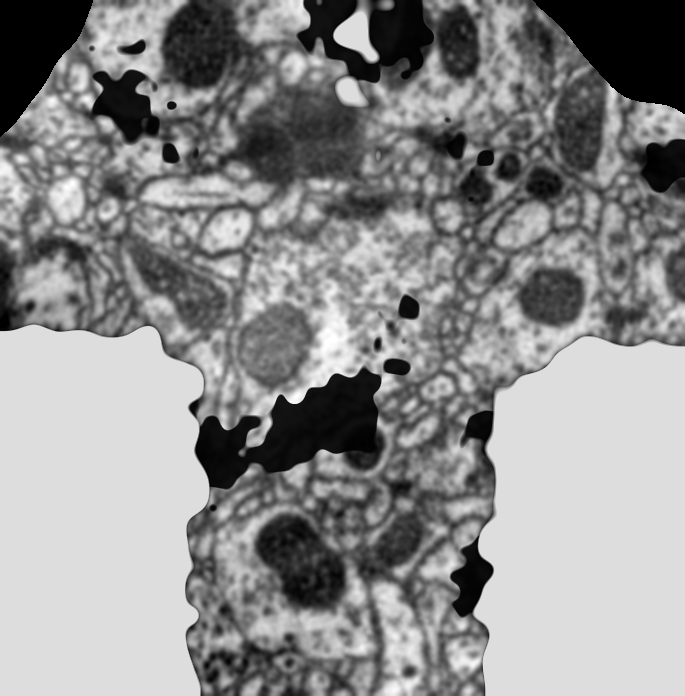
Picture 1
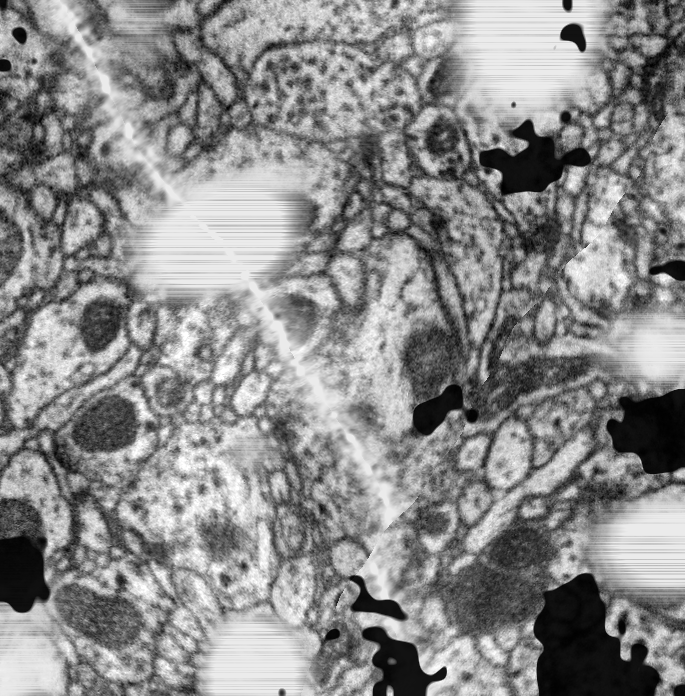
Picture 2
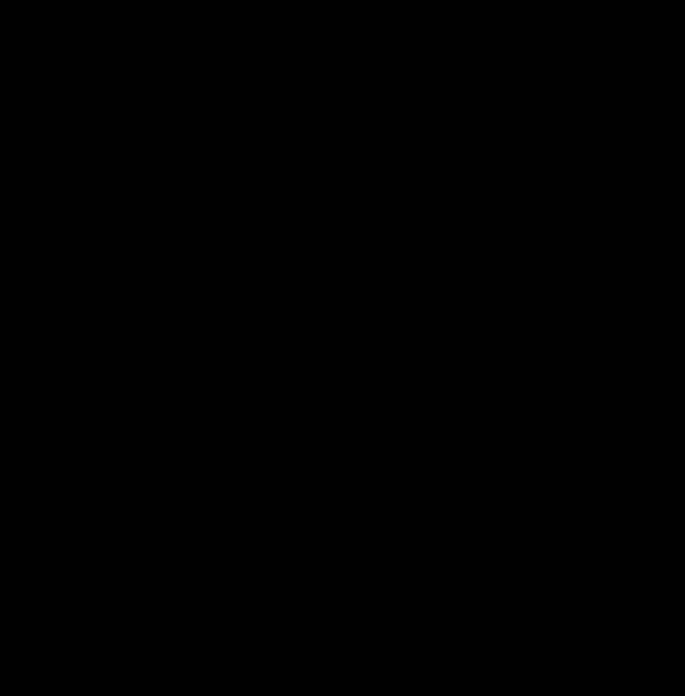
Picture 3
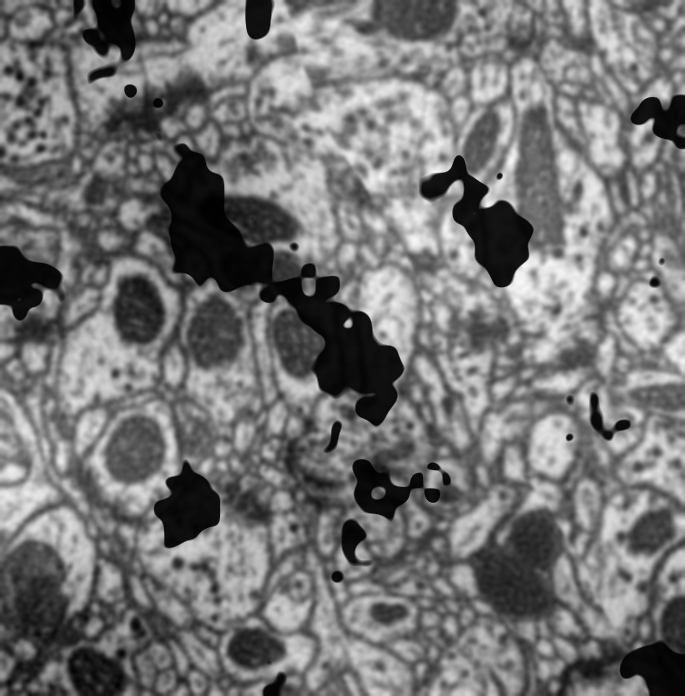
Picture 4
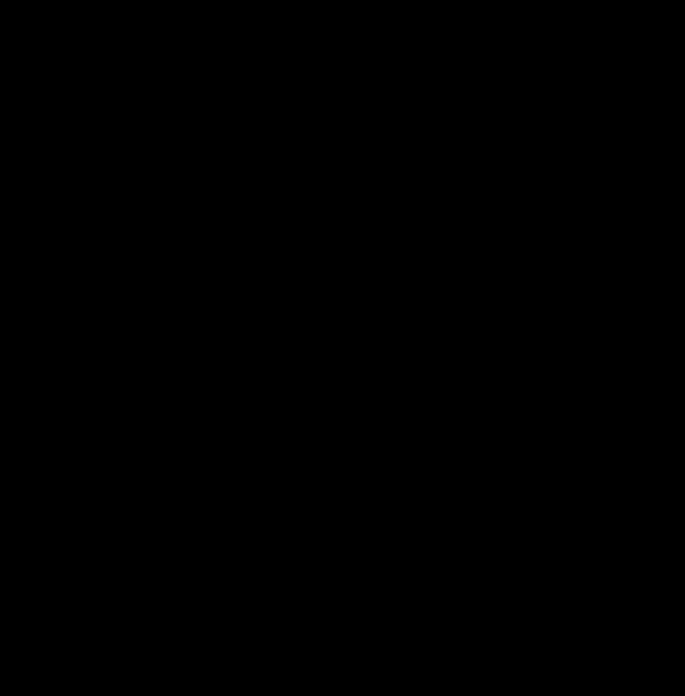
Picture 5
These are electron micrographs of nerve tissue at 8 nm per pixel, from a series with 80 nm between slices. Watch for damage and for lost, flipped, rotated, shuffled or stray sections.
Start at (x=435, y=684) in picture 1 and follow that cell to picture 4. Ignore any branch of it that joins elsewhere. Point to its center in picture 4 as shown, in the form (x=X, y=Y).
(x=155, y=247)

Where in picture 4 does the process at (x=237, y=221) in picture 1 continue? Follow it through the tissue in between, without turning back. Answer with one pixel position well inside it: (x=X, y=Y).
(x=550, y=448)

